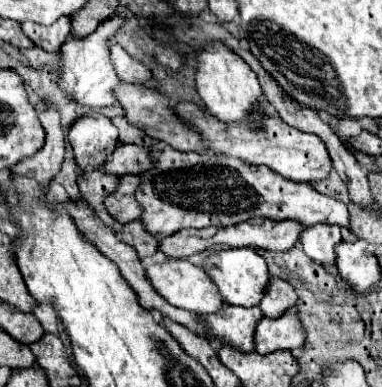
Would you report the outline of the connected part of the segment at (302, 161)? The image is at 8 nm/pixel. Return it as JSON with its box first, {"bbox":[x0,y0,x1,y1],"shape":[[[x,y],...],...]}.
{"bbox":[173,101,333,183],"shape":[[[185,101],[177,103],[177,105],[173,105],[173,111],[181,113],[179,117],[183,121],[189,121],[189,125],[193,125],[197,129],[197,133],[201,135],[205,149],[213,151],[217,155],[237,157],[249,165],[267,165],[269,169],[283,175],[285,179],[305,181],[305,183],[327,177],[329,171],[333,169],[333,165],[329,161],[329,153],[325,149],[325,143],[317,135],[303,133],[303,131],[287,125],[279,117],[265,117],[265,121],[267,121],[265,129],[261,129],[261,133],[249,133],[249,129],[241,129],[241,125],[221,125],[221,121],[217,121],[211,113],[207,113],[203,107],[199,107],[195,103],[185,103]]]}

